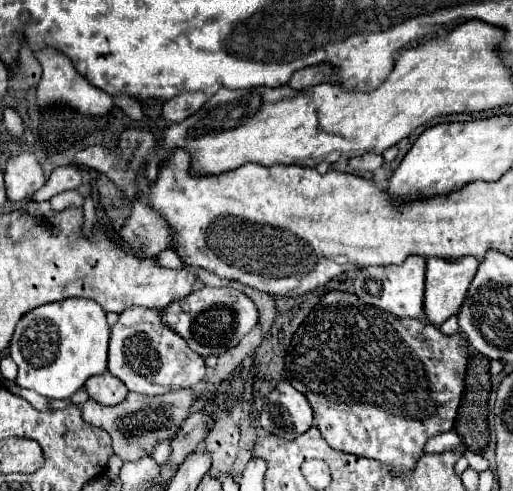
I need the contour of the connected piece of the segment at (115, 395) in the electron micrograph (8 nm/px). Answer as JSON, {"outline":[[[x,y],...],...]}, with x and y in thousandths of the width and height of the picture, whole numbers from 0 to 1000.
{"outline":[[[211,756],[199,760],[199,764],[175,768],[164,780],[164,792],[195,825],[230,825],[250,800],[246,784],[234,772],[226,772],[218,760],[211,760]]]}

